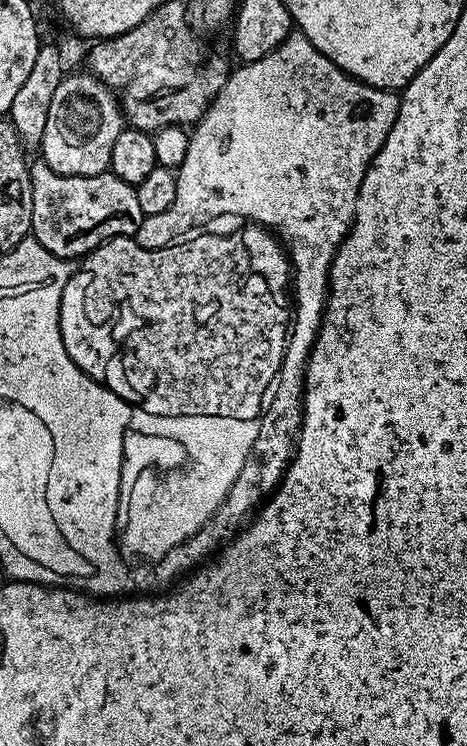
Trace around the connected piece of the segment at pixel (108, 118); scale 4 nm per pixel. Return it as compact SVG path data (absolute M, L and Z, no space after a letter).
M84 72L77 76L65 75L58 90L54 90L54 99L50 101L50 118L46 118L46 134L39 146L39 151L44 152L43 163L63 176L93 176L109 171L110 150L114 150L114 142L122 127L122 113L113 89L104 85L97 76Z

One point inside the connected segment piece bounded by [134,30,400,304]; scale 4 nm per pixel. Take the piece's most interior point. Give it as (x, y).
(286, 142)

